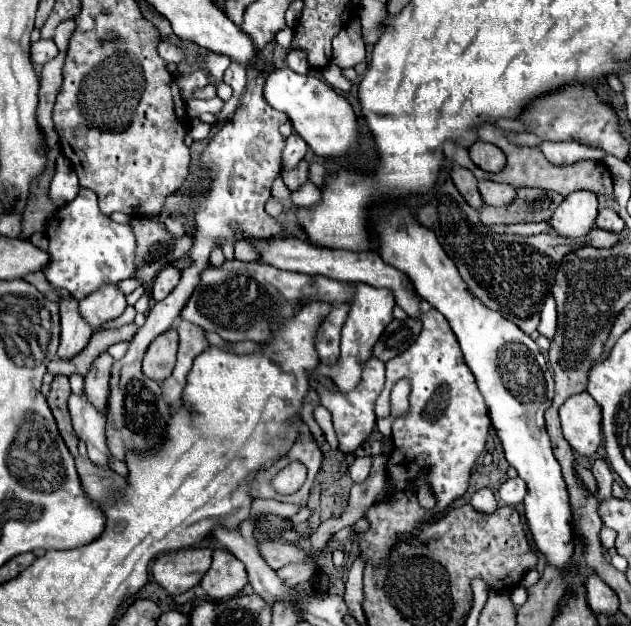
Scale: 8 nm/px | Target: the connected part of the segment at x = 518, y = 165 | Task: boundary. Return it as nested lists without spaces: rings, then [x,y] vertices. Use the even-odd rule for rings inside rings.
[[[480,124],[477,129],[478,138],[482,142],[490,142],[496,144],[504,154],[506,154],[506,168],[498,174],[492,172],[484,172],[480,170],[480,174],[484,174],[484,178],[488,180],[496,180],[496,182],[506,182],[512,184],[514,188],[522,188],[522,186],[532,186],[532,188],[544,188],[544,190],[554,190],[562,196],[568,196],[574,190],[590,190],[594,194],[612,194],[612,174],[610,170],[604,166],[604,162],[596,162],[596,160],[578,160],[576,164],[570,166],[552,166],[544,154],[540,152],[540,148],[530,148],[530,146],[516,146],[512,142],[508,142],[502,134],[500,128],[496,128],[494,124]]]

